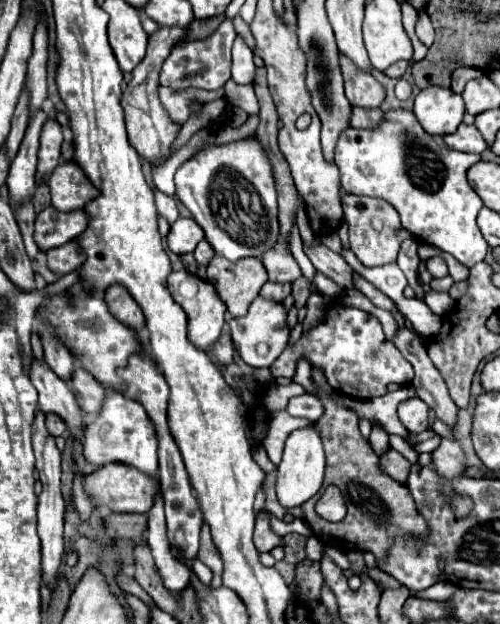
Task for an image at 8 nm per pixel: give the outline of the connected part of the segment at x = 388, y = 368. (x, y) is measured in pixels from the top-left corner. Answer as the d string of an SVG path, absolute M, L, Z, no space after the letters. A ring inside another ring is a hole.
M335 299L325 319L311 329L309 335L303 335L293 347L287 347L279 359L271 365L271 373L275 377L293 377L295 363L299 357L307 357L311 365L317 365L325 371L329 385L347 397L369 399L387 393L389 383L407 385L411 383L411 365L399 355L399 349L385 339L381 323L373 321L373 315L355 307L345 307L339 299Z

